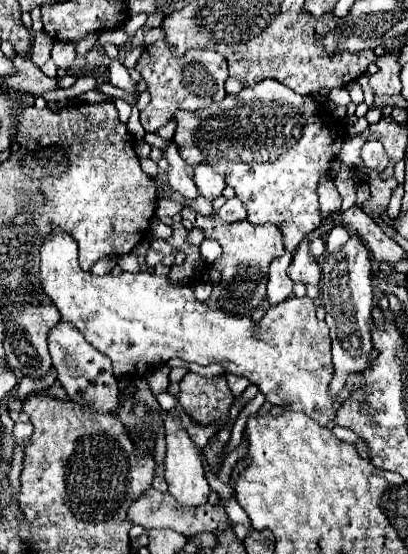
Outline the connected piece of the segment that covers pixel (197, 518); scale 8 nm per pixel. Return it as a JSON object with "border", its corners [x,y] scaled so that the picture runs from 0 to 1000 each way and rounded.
{"border":[[[377,879],[363,883],[343,901],[333,901],[314,922],[314,937],[333,948],[348,948],[353,955],[397,955],[397,951],[412,951],[412,955],[426,955],[436,962],[446,962],[451,969],[471,969],[490,958],[549,958],[549,955],[569,955],[569,940],[559,937],[544,908],[529,908],[529,912],[515,912],[515,908],[500,908],[490,915],[446,915],[441,908],[431,908],[431,901],[417,894],[417,890],[392,890],[382,886]]]}

